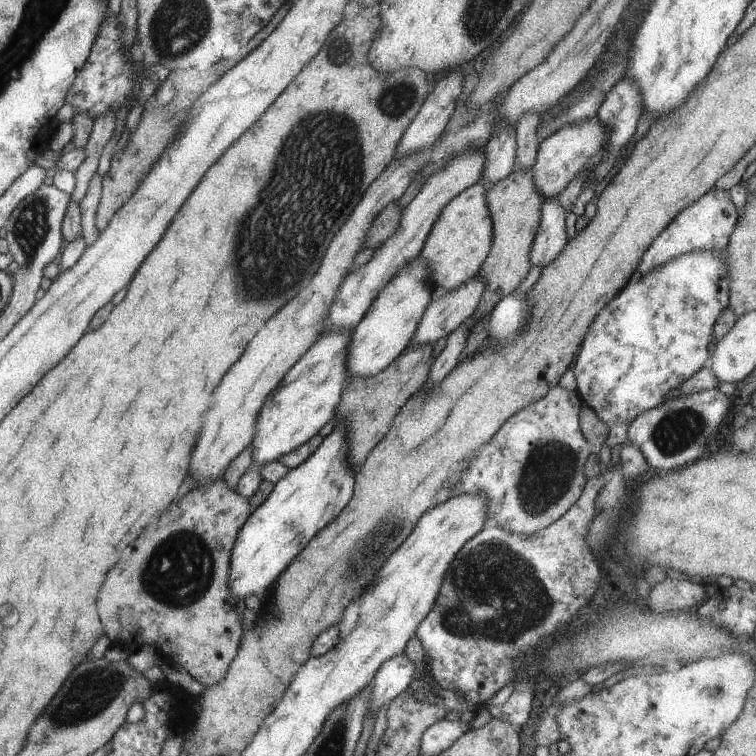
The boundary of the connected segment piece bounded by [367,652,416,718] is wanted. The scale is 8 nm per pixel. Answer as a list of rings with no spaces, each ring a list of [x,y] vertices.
[[[404,652],[384,662],[373,678],[371,706],[367,716],[374,714],[376,718],[380,706],[390,703],[395,696],[398,696],[415,679],[414,674],[416,666]]]

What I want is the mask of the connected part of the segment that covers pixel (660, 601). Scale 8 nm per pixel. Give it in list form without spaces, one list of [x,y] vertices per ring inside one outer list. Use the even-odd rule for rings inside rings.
[[[666,577],[651,587],[648,608],[654,612],[685,611],[704,602],[706,590],[698,579]]]

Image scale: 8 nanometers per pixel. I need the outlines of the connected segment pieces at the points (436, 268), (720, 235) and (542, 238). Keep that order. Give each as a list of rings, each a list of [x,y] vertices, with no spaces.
[[[478,181],[457,194],[441,210],[433,224],[419,254],[429,262],[429,272],[422,276],[427,277],[432,286],[432,300],[454,290],[479,272],[479,268],[489,253],[493,238],[493,224],[486,199],[487,192],[481,181]]]
[[[712,187],[695,203],[679,211],[674,220],[665,226],[665,229],[654,239],[654,242],[651,242],[648,250],[642,255],[636,271],[641,275],[651,273],[657,266],[665,265],[670,259],[693,250],[724,250],[737,225],[738,216],[739,212],[730,197],[730,190]]]
[[[558,197],[543,202],[538,232],[529,252],[531,266],[542,269],[558,258],[568,240],[564,222],[567,215]]]

